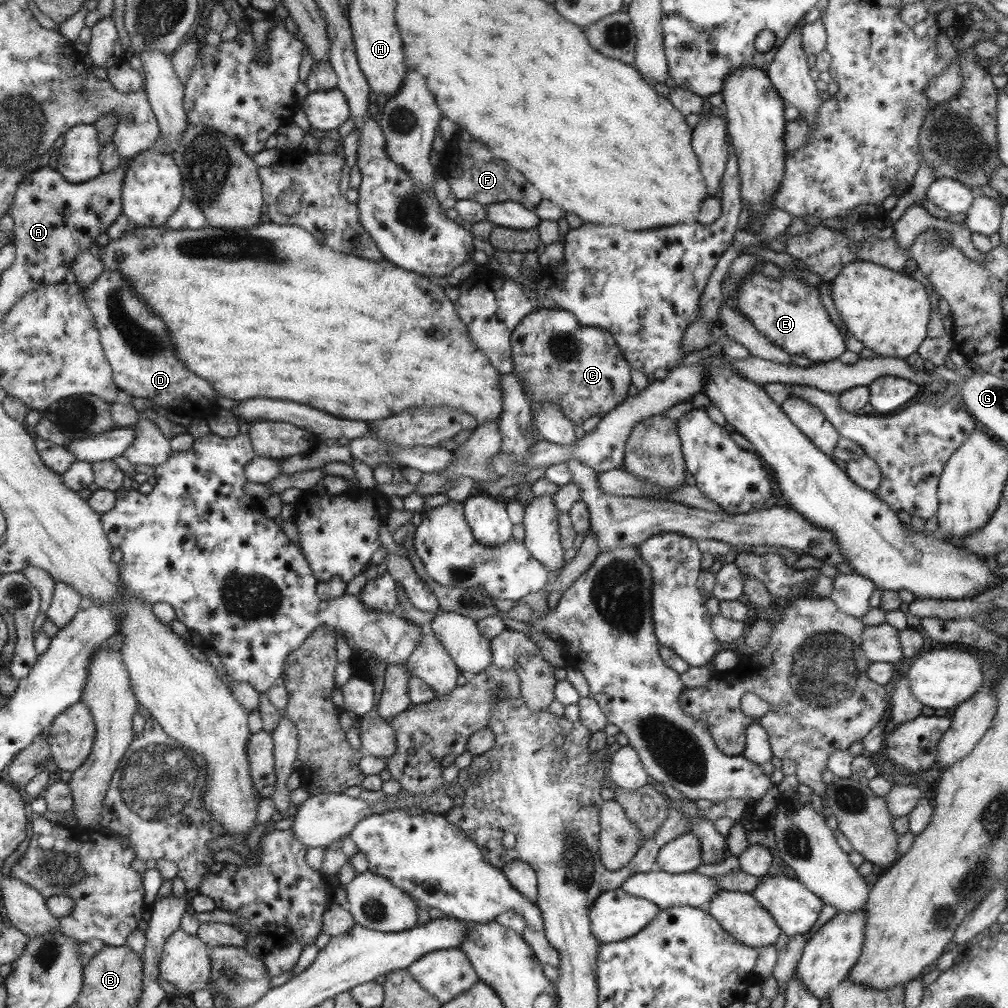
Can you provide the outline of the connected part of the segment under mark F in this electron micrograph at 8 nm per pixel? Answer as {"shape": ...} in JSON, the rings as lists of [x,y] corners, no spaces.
{"shape":[[[456,128],[448,144],[448,151],[439,158],[441,175],[449,184],[450,192],[456,200],[473,200],[481,205],[513,201],[527,210],[533,211],[541,202],[542,195],[516,169],[512,169],[504,160],[493,159],[489,149],[481,146],[481,141],[473,140],[465,129]]]}

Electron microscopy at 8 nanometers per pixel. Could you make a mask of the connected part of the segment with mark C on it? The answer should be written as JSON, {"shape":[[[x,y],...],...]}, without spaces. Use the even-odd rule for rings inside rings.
{"shape":[[[541,306],[526,314],[510,338],[511,373],[523,382],[526,399],[532,404],[548,400],[558,405],[562,415],[575,426],[591,416],[600,419],[621,404],[631,384],[628,362],[621,356],[621,349],[615,346],[611,333],[603,331],[601,340],[601,331],[599,327],[580,325],[573,314],[562,308]]]}

